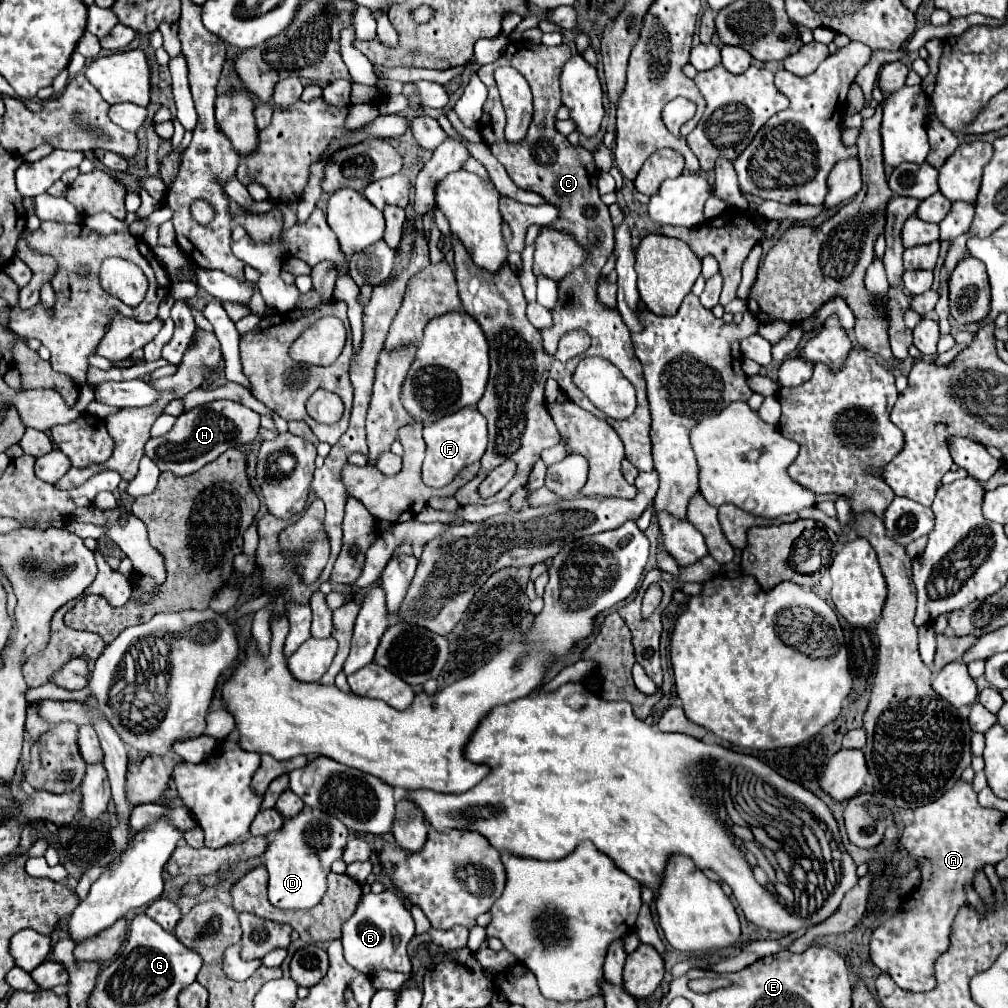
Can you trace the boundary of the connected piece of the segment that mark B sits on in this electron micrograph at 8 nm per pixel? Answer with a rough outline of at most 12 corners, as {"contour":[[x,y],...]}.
{"contour":[[394,891],[362,895],[346,961],[412,975],[414,919]]}

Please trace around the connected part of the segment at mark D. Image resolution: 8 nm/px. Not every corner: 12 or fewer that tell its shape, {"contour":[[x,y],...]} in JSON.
{"contour":[[304,807],[264,853],[268,897],[312,909],[348,829]]}

